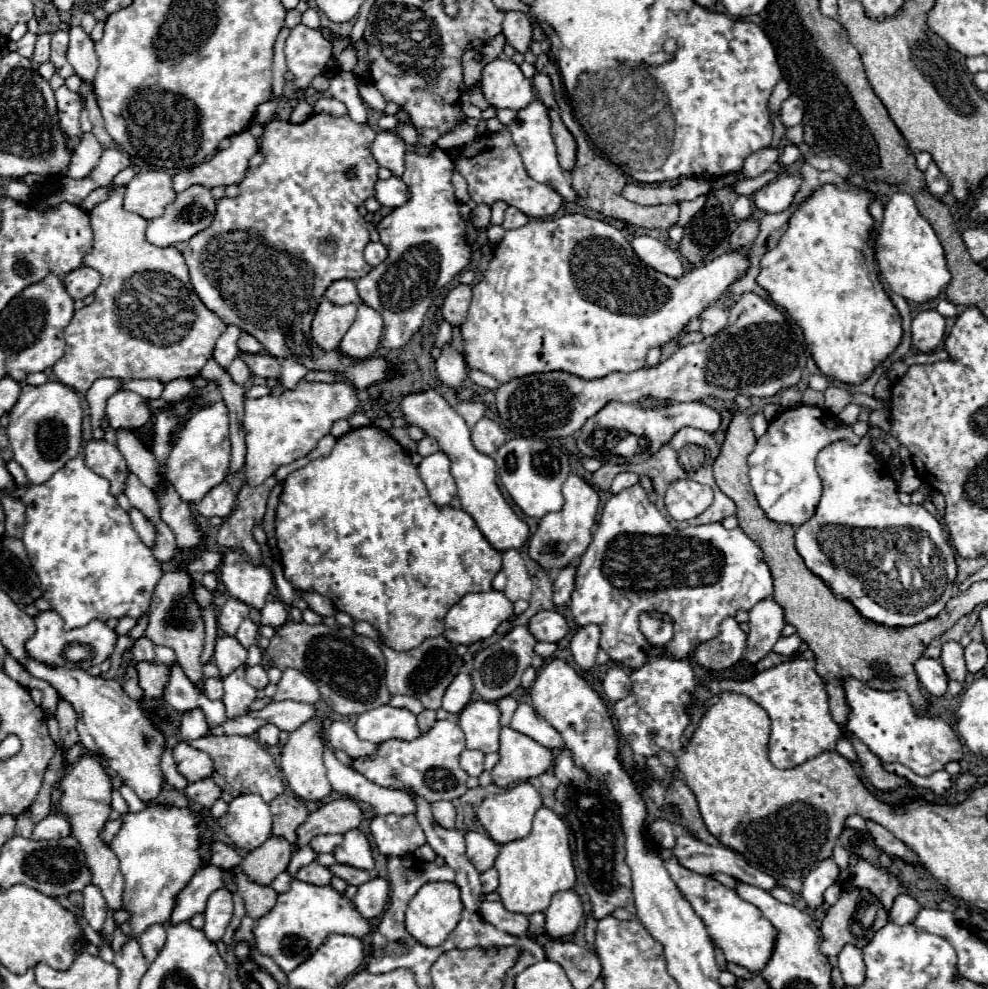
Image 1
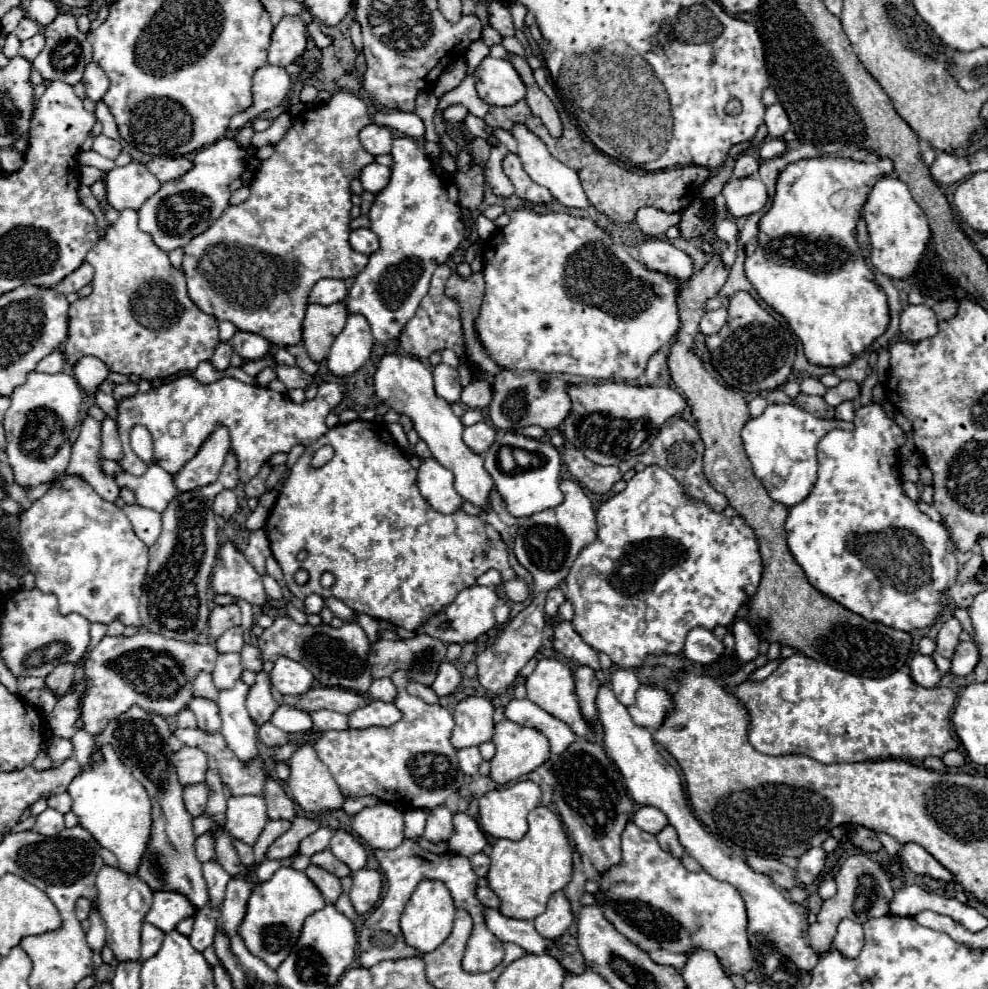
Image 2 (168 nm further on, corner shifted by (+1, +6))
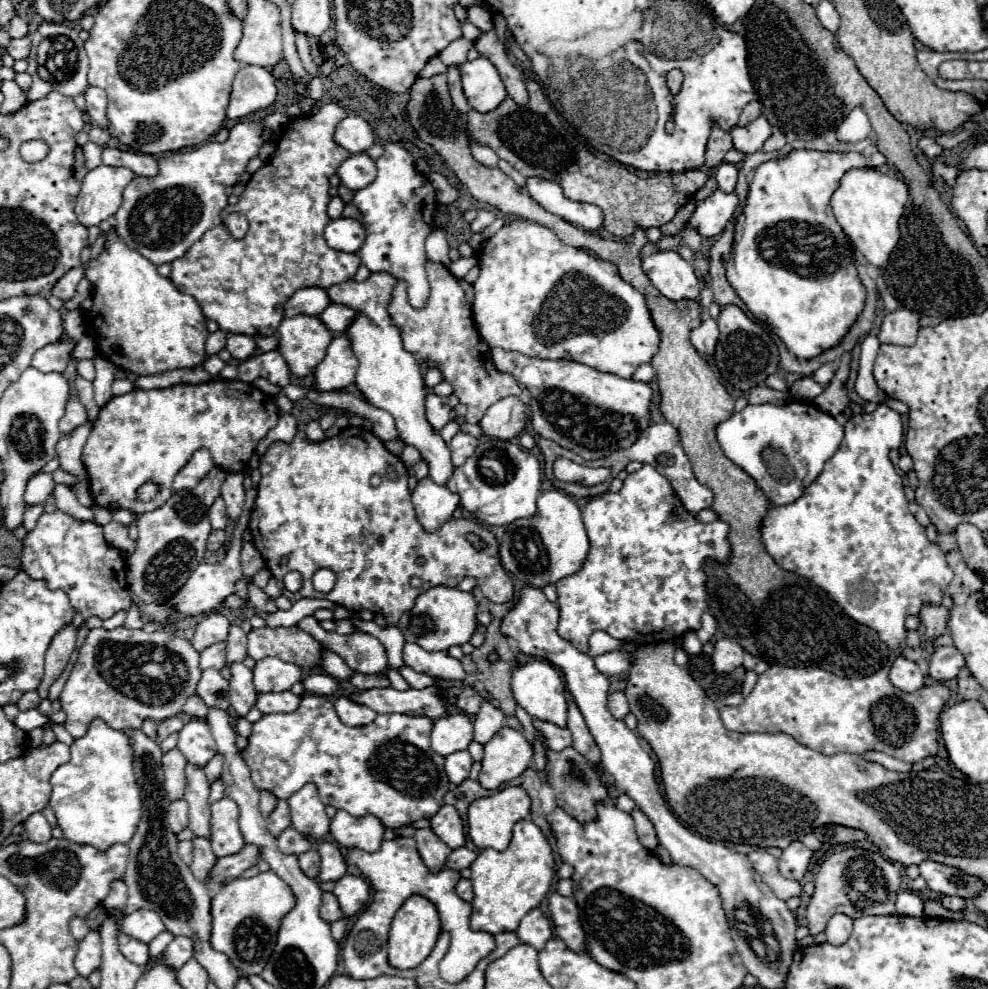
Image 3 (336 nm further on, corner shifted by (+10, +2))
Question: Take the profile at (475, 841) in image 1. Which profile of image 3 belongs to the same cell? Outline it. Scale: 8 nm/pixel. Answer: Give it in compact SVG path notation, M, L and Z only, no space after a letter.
M442 805L442 809L436 813L436 817L430 819L430 823L438 839L444 841L450 849L464 845L464 825L458 811L452 805Z

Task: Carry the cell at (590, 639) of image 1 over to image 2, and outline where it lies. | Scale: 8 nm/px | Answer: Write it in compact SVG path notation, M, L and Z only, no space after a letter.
M579 665L579 667L575 669L575 685L577 685L577 697L579 697L579 701L581 701L583 715L585 715L587 719L597 719L595 697L597 697L599 681L597 681L593 669L589 669L587 665Z

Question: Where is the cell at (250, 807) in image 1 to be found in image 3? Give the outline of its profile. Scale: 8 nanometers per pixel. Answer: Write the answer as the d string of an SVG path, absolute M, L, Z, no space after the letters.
M230 797L210 805L210 841L216 857L234 855L244 847L238 827L238 805Z

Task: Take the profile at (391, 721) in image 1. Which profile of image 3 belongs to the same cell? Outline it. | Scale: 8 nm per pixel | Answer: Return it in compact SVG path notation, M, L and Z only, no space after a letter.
M340 695L334 699L334 709L340 717L340 721L344 725L350 725L350 727L358 727L358 725L368 725L374 721L376 717L376 711L372 711L370 707L366 705L360 705L356 701L352 701L348 695Z

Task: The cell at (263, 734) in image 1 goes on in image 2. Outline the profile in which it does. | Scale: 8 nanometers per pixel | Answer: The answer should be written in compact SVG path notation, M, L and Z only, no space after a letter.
M259 671L257 681L251 687L249 697L247 697L247 711L249 711L251 719L261 727L271 721L271 717L277 709L279 709L279 705L271 697L271 691L269 691L269 677L265 671Z

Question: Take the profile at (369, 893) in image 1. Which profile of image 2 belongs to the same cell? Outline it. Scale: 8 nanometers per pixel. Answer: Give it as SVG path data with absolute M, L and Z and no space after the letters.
M359 869L353 875L353 887L349 891L351 903L357 913L367 913L381 901L383 875L373 869Z

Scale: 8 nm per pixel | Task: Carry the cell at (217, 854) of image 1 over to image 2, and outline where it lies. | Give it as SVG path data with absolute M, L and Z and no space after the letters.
M203 833L201 837L197 837L195 851L197 851L197 859L203 863L215 861L217 857L213 857L213 833Z

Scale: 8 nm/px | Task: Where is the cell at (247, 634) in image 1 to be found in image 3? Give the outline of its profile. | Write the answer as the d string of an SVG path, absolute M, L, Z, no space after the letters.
M216 643L200 653L200 669L222 669L226 665L226 645Z

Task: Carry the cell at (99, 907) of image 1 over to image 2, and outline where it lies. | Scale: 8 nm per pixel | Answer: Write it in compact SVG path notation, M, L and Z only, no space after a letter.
M91 907L89 923L91 929L87 931L87 943L93 951L101 951L105 945L105 921L101 921L101 913L97 913L97 907Z

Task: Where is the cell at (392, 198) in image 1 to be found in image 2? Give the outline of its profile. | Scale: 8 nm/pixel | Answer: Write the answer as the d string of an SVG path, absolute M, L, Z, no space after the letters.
M379 163L367 165L361 173L361 185L365 187L365 191L379 193L381 189L385 189L387 183L389 183L389 167L383 167Z

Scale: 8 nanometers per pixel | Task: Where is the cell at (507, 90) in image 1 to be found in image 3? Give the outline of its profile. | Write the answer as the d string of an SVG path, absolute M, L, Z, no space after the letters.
M478 57L474 61L466 61L460 69L464 95L478 113L488 113L500 105L506 97L506 87L496 71L496 67L486 59Z

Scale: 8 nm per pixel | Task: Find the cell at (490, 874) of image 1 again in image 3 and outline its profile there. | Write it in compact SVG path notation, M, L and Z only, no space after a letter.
M460 847L460 849L454 849L450 855L448 855L448 863L446 867L448 869L454 869L454 871L460 871L464 867L470 867L472 861L476 859L476 853L468 847Z

